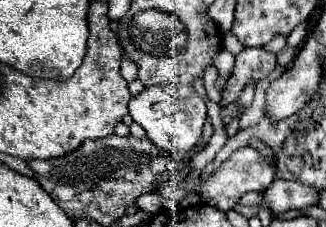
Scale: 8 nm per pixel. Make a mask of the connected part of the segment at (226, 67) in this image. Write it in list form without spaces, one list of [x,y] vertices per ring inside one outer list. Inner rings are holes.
[[[221,50],[221,54],[215,56],[213,66],[215,66],[217,72],[219,72],[219,78],[217,78],[217,88],[219,88],[219,90],[225,86],[229,74],[233,72],[233,62],[235,62],[235,58],[233,58],[233,54],[227,52],[227,50]]]

